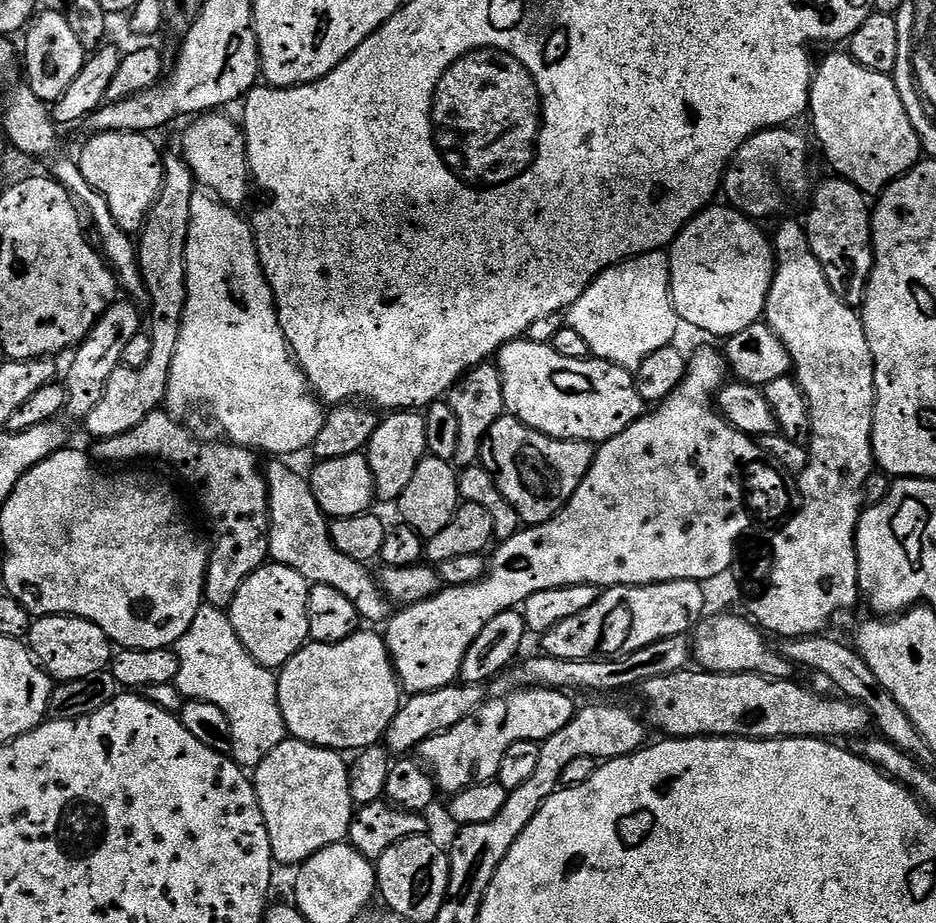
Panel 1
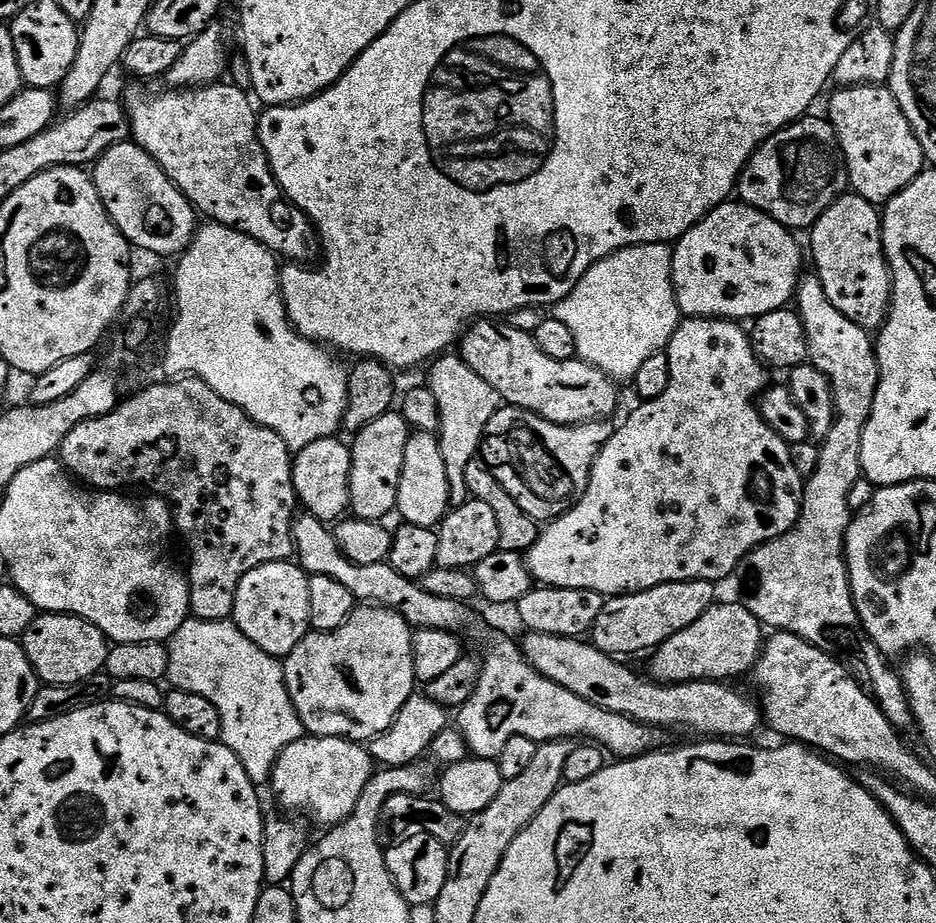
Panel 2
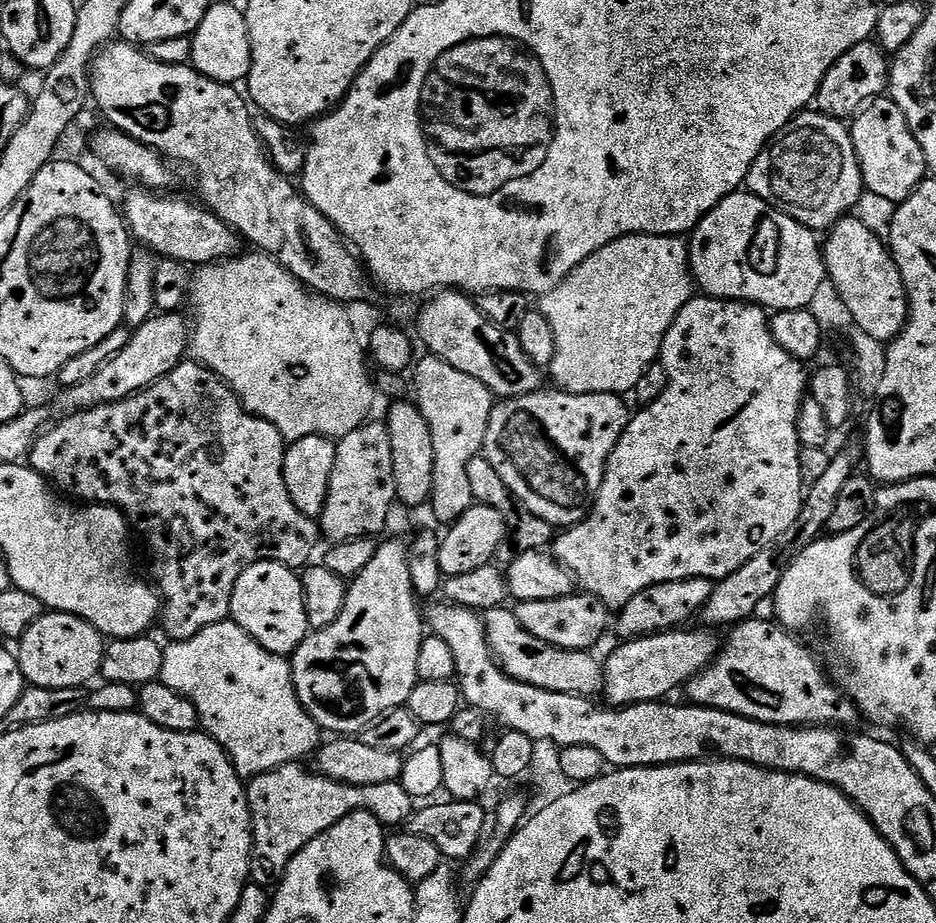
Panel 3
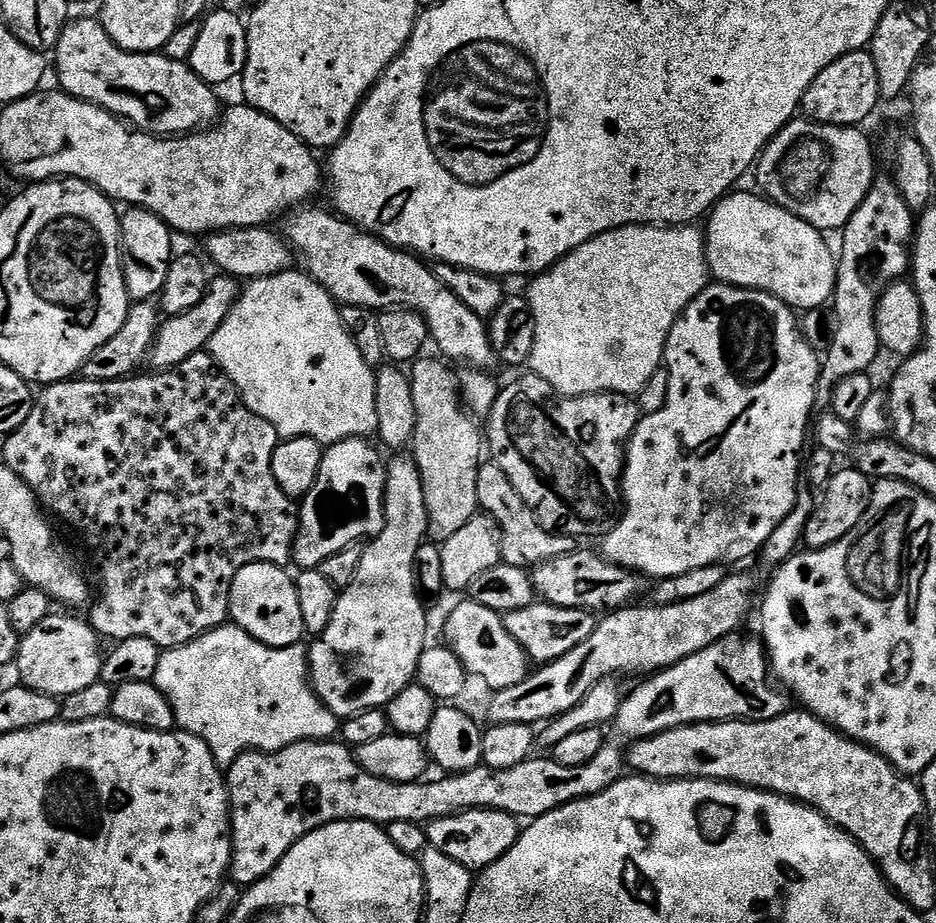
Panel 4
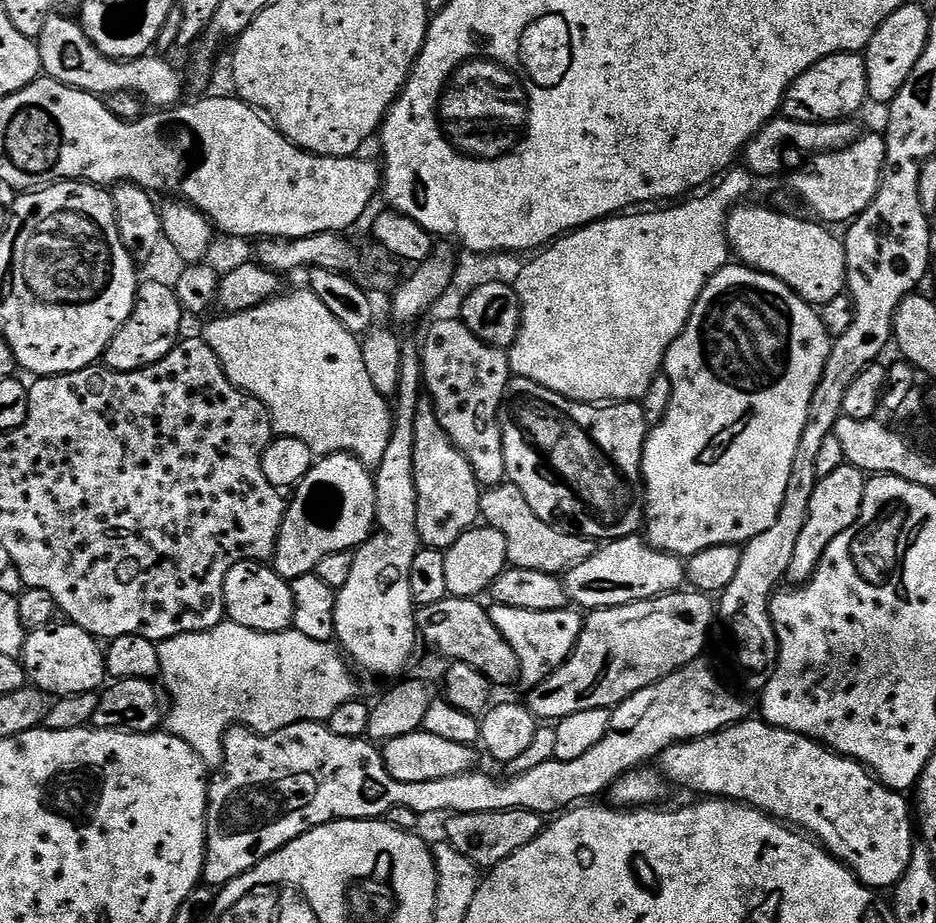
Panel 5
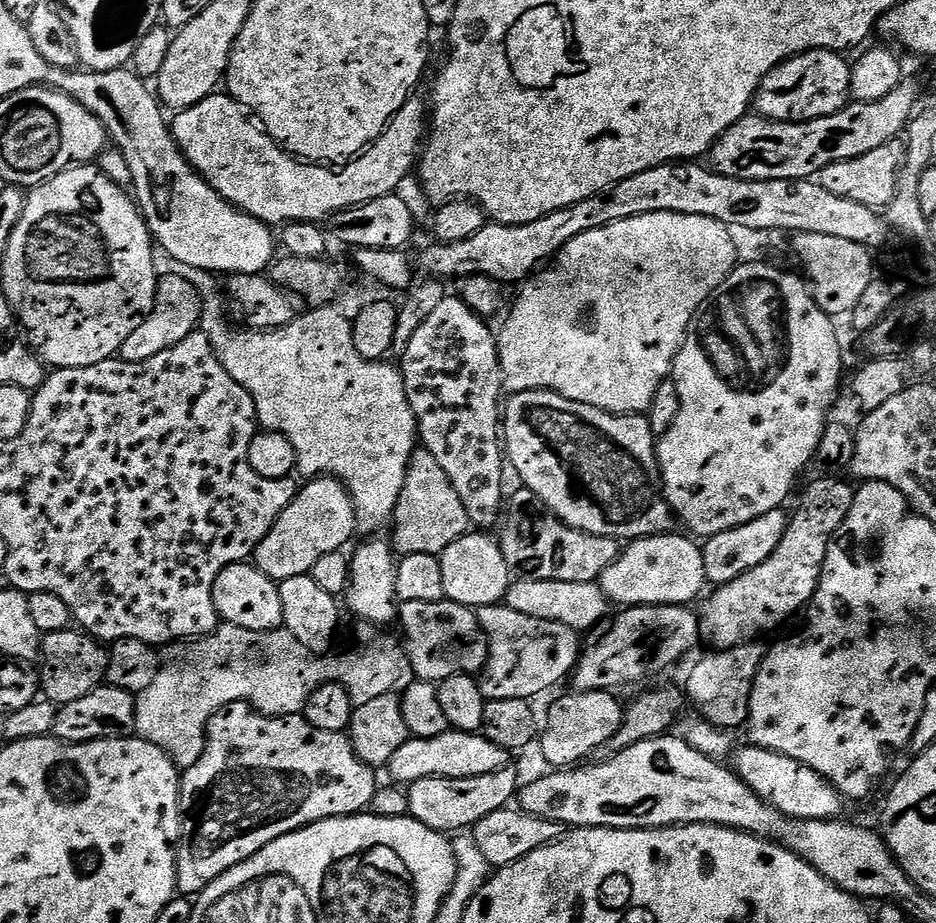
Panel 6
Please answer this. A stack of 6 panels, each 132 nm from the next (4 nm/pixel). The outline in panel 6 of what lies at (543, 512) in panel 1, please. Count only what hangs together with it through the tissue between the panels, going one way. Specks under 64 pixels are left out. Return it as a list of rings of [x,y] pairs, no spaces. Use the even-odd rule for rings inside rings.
[[[539,388],[538,390],[530,390],[529,392],[514,392],[511,393],[507,397],[508,405],[506,403],[502,408],[502,447],[503,451],[506,453],[507,463],[510,465],[511,471],[512,468],[514,471],[520,475],[519,483],[523,485],[523,487],[529,488],[534,495],[536,495],[537,501],[541,505],[545,504],[548,507],[547,511],[551,513],[551,515],[556,516],[563,524],[568,524],[571,528],[577,528],[578,530],[582,530],[583,532],[589,532],[590,534],[594,534],[595,536],[615,536],[617,540],[621,542],[631,542],[633,540],[640,540],[643,536],[658,536],[669,531],[668,528],[671,524],[674,524],[674,513],[672,507],[668,505],[668,499],[664,496],[664,485],[660,478],[660,459],[656,456],[656,446],[658,443],[657,437],[652,435],[652,431],[650,430],[650,422],[648,421],[647,415],[644,414],[633,414],[630,416],[618,416],[614,412],[603,412],[601,408],[595,408],[594,406],[586,406],[582,402],[574,402],[570,398],[566,398],[565,396],[559,396],[556,392],[550,392],[547,388]]]

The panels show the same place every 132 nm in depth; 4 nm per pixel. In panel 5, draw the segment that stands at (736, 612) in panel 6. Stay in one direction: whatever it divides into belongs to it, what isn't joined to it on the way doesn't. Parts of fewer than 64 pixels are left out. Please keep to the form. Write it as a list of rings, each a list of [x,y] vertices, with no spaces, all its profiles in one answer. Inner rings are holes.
[[[847,462],[838,466],[838,470],[834,470],[834,474],[826,474],[817,479],[813,497],[810,498],[805,525],[802,526],[802,532],[798,536],[794,556],[787,572],[787,579],[793,580],[791,582],[793,585],[799,586],[811,580],[816,572],[816,567],[820,564],[822,554],[826,554],[830,542],[834,538],[838,538],[838,534],[842,534],[850,526],[854,526],[854,522],[862,510],[865,483],[866,473]]]

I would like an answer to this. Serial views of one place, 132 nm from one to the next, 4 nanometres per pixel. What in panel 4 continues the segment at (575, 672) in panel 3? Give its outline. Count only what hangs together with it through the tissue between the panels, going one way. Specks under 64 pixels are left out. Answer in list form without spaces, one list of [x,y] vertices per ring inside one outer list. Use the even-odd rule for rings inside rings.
[[[461,600],[448,616],[447,643],[452,651],[460,655],[464,669],[473,677],[480,676],[482,683],[489,684],[489,689],[518,686],[518,682],[530,675],[530,661],[522,645],[506,630],[504,616],[486,606],[478,606],[473,600]]]

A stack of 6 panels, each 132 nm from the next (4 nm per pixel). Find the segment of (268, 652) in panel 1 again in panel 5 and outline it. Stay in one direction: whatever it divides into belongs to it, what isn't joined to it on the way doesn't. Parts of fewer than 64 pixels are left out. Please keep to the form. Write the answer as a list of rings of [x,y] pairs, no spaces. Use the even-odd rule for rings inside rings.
[[[243,560],[226,574],[224,611],[238,626],[259,632],[286,632],[293,627],[292,585],[277,574],[275,567],[255,560]]]

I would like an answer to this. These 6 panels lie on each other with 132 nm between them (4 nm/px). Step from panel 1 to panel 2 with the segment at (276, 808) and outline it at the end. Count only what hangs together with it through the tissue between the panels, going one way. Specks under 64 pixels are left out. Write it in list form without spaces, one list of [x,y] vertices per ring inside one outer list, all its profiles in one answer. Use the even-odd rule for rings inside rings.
[[[305,734],[298,742],[280,752],[272,771],[270,789],[280,804],[292,814],[305,812],[316,824],[335,826],[354,810],[362,790],[370,782],[374,771],[372,755],[363,743],[333,736]]]

